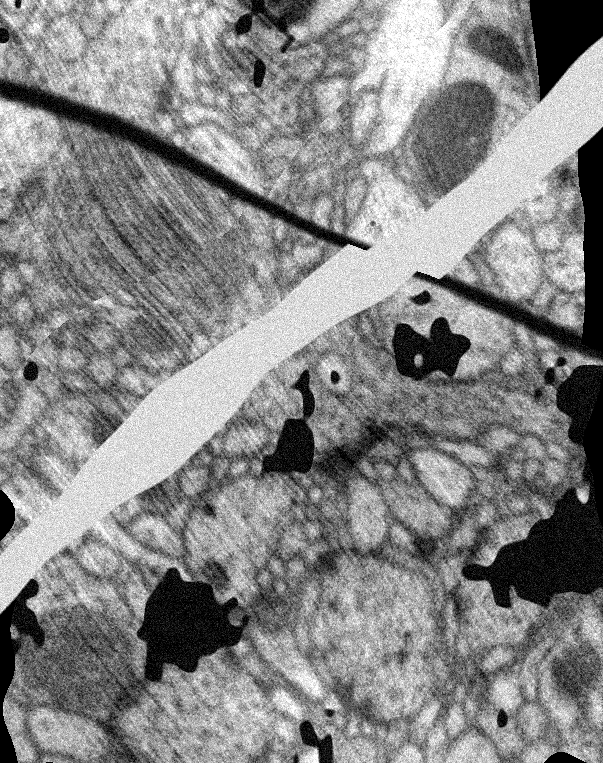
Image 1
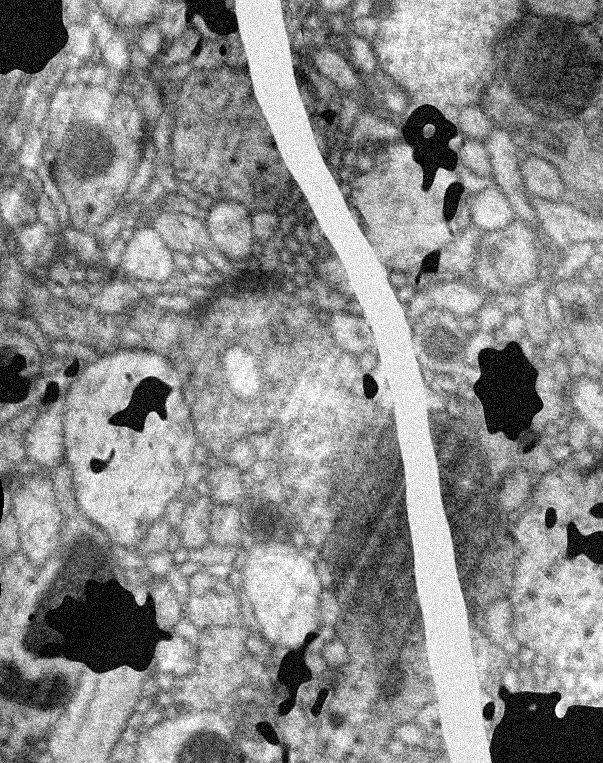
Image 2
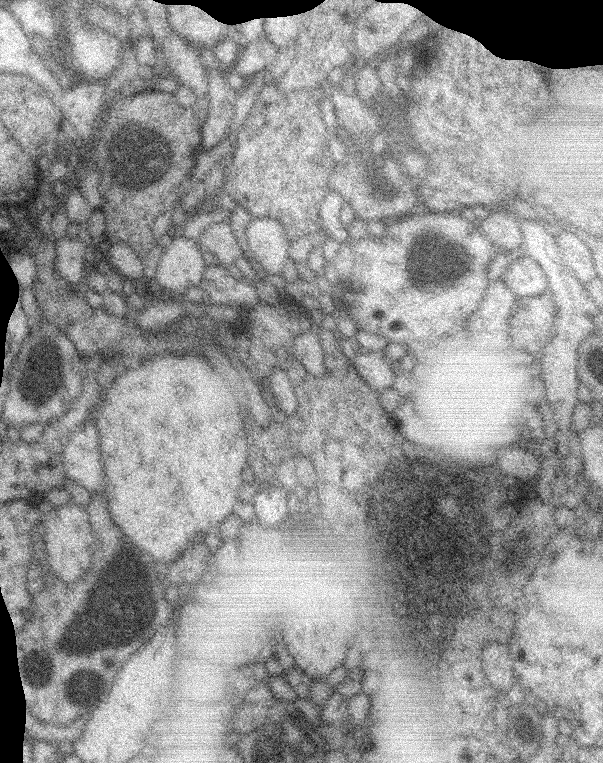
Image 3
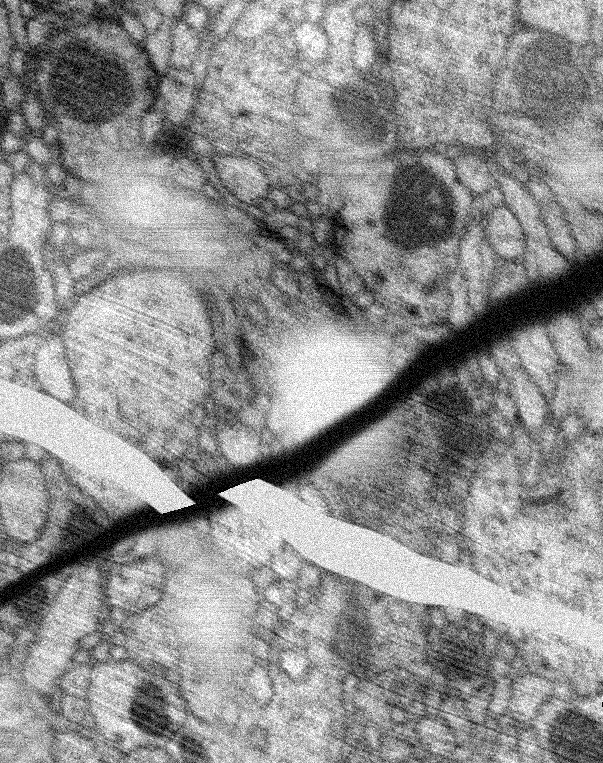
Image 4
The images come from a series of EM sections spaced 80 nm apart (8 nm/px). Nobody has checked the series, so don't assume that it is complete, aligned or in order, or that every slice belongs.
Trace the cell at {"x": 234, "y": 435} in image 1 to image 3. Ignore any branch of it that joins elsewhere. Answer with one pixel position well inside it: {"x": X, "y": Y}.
{"x": 374, "y": 368}

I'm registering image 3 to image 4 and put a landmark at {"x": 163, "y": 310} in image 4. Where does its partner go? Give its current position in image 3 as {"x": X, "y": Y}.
{"x": 194, "y": 386}

